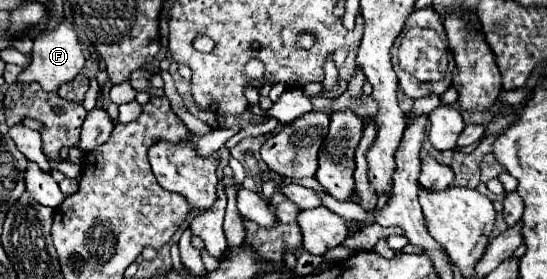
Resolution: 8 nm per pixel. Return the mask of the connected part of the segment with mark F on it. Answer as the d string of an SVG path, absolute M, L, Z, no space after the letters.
M64 20L54 30L44 30L34 38L32 50L32 64L18 76L18 82L38 82L46 92L58 92L62 84L72 82L84 68L84 54L76 36L74 26Z

